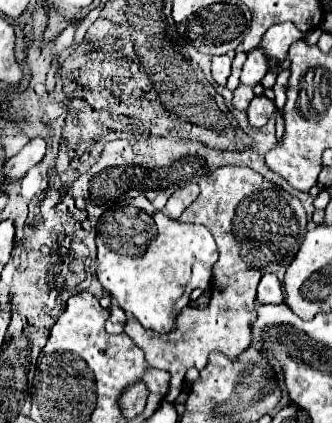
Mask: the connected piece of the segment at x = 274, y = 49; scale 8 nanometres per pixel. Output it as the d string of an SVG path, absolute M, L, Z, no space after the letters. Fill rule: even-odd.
M282 22L282 24L274 24L266 30L266 34L262 38L262 48L266 50L266 54L270 54L282 62L284 56L288 54L290 44L296 40L304 40L304 38L306 38L306 32L300 32L292 22Z

